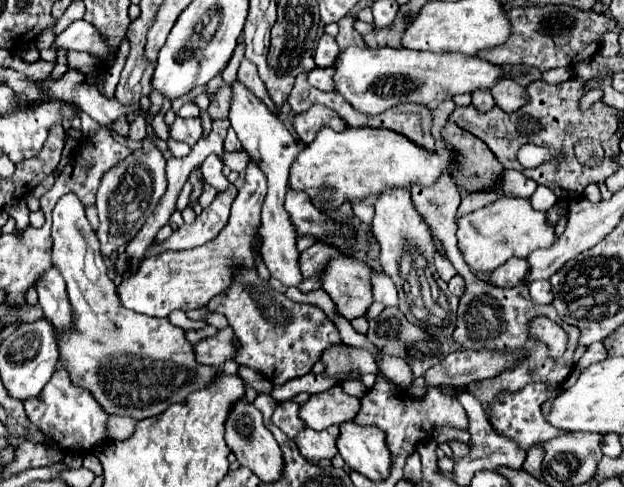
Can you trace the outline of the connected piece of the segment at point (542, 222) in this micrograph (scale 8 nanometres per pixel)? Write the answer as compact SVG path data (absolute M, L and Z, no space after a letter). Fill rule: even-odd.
M502 198L476 212L470 212L470 214L464 214L458 218L460 252L466 260L466 264L470 264L470 268L474 272L492 272L514 256L528 258L530 252L534 252L538 248L550 248L554 242L556 242L556 232L554 232L554 226L548 222L548 214L534 210L528 198Z

